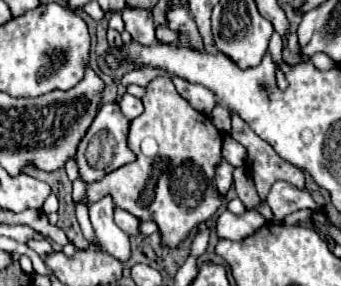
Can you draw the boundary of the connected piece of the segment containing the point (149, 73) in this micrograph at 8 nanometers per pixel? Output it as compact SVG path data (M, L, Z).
M135 68L123 76L123 86L129 86L129 84L147 86L157 76L167 76L167 72L163 72L163 68Z

